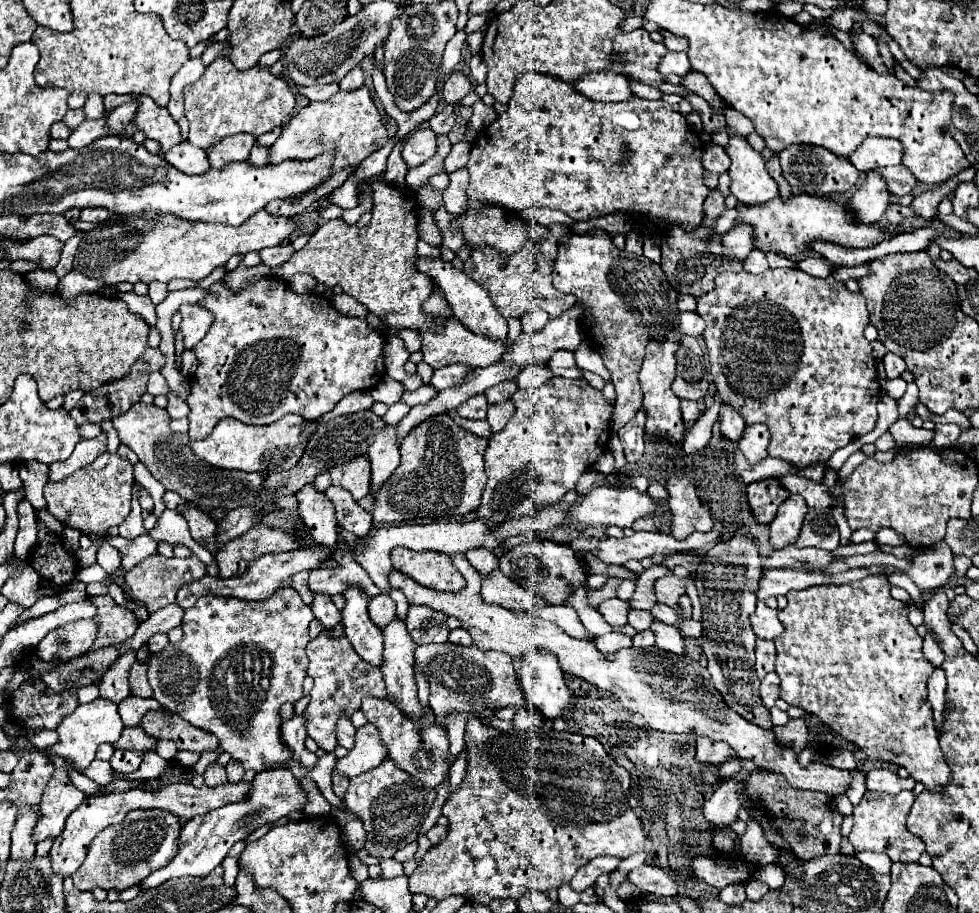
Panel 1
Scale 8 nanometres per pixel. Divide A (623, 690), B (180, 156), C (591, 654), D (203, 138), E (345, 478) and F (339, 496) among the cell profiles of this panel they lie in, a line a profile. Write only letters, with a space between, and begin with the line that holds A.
A C
B
D
E
F

